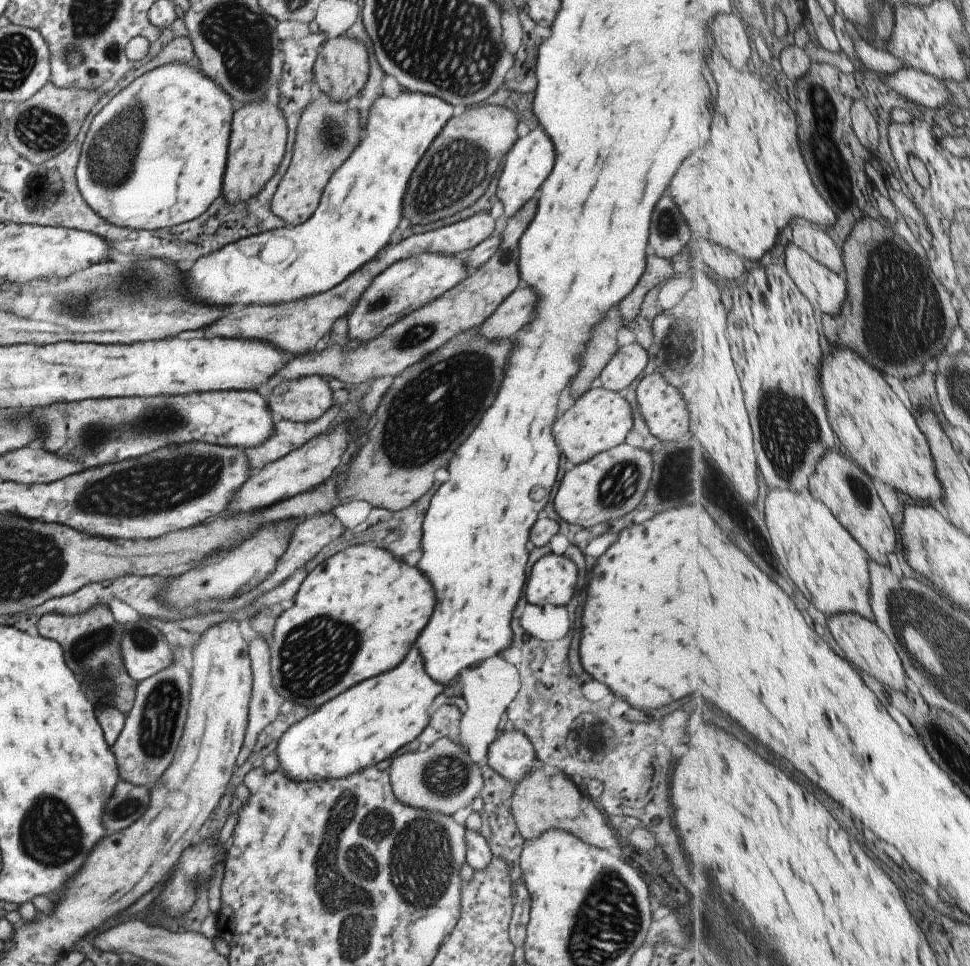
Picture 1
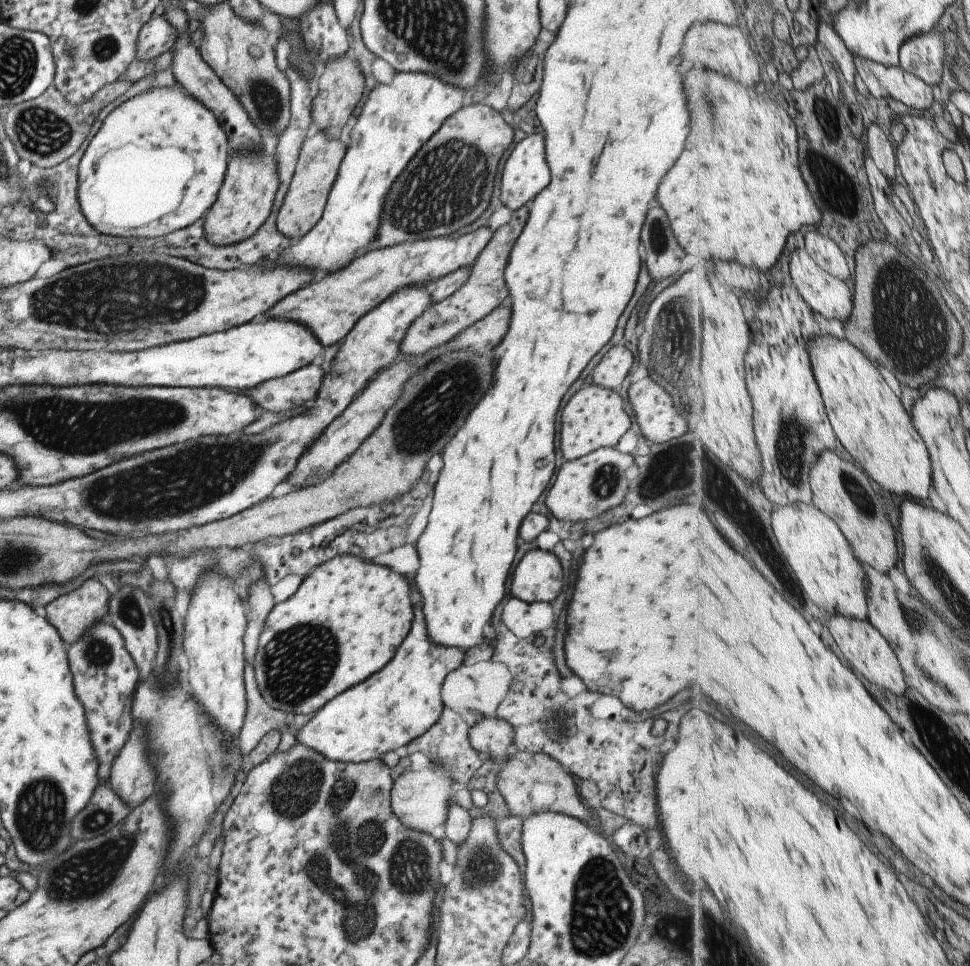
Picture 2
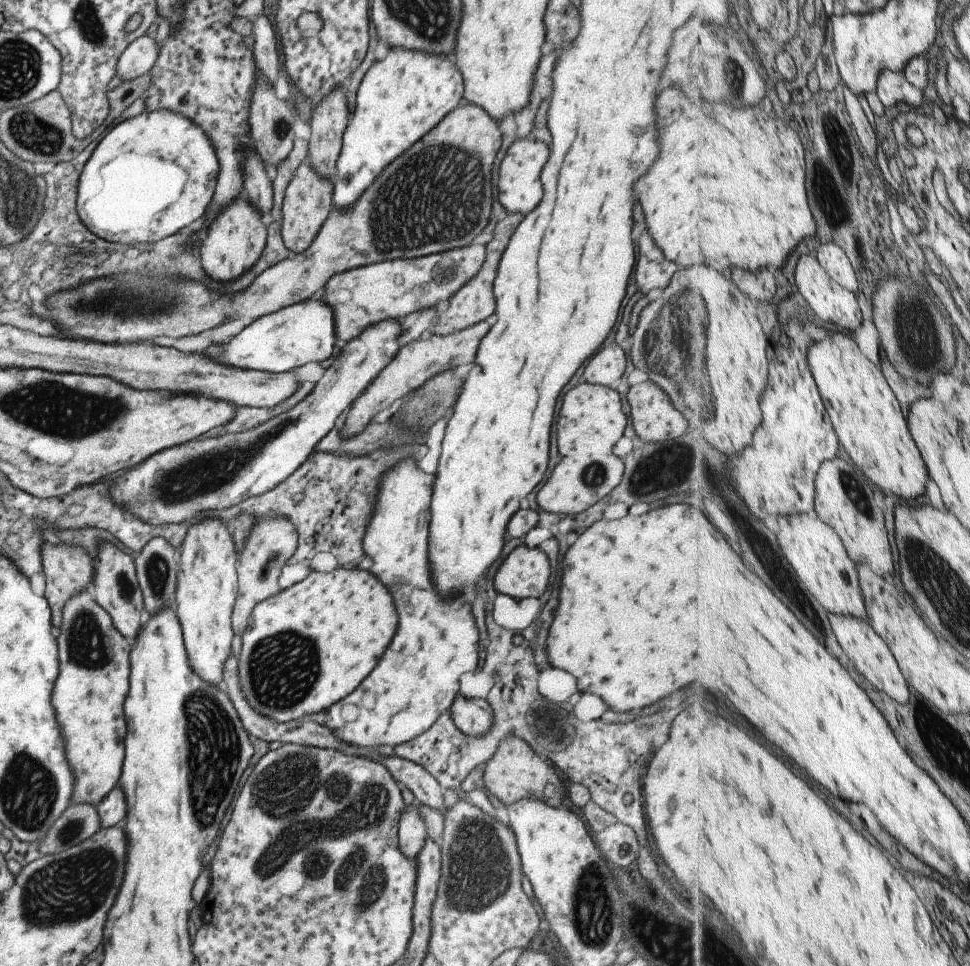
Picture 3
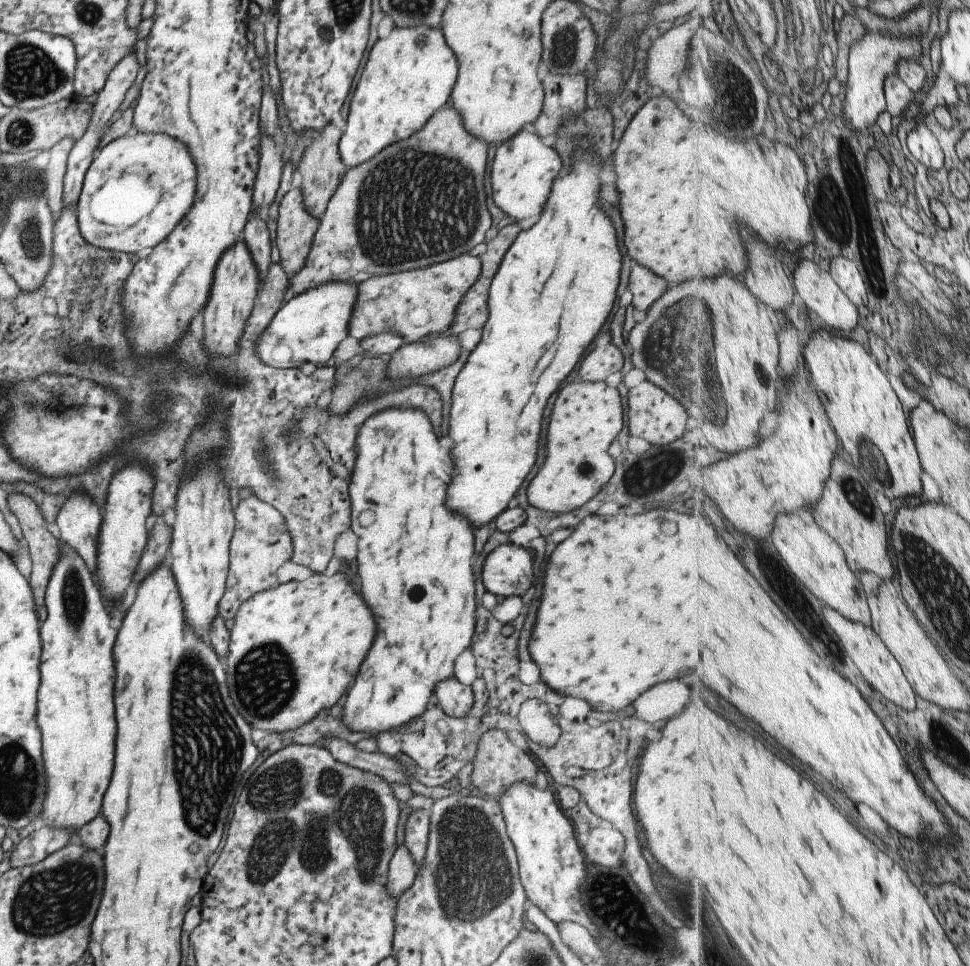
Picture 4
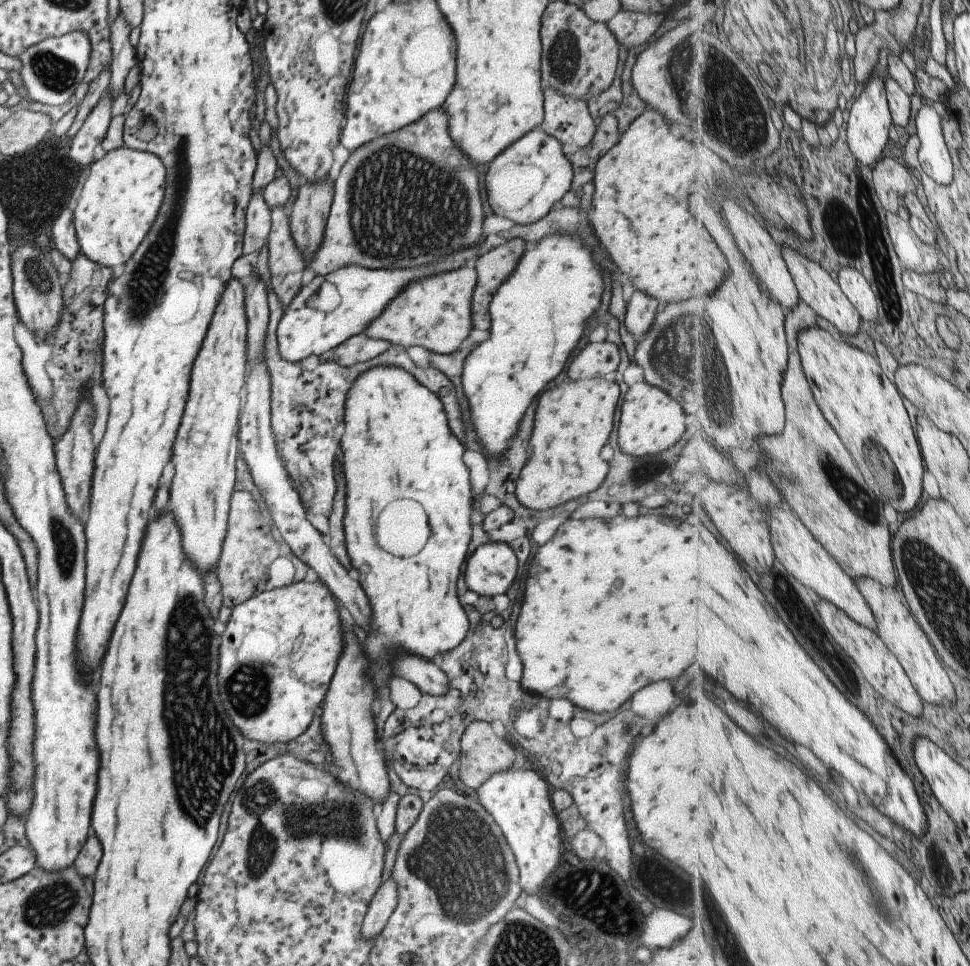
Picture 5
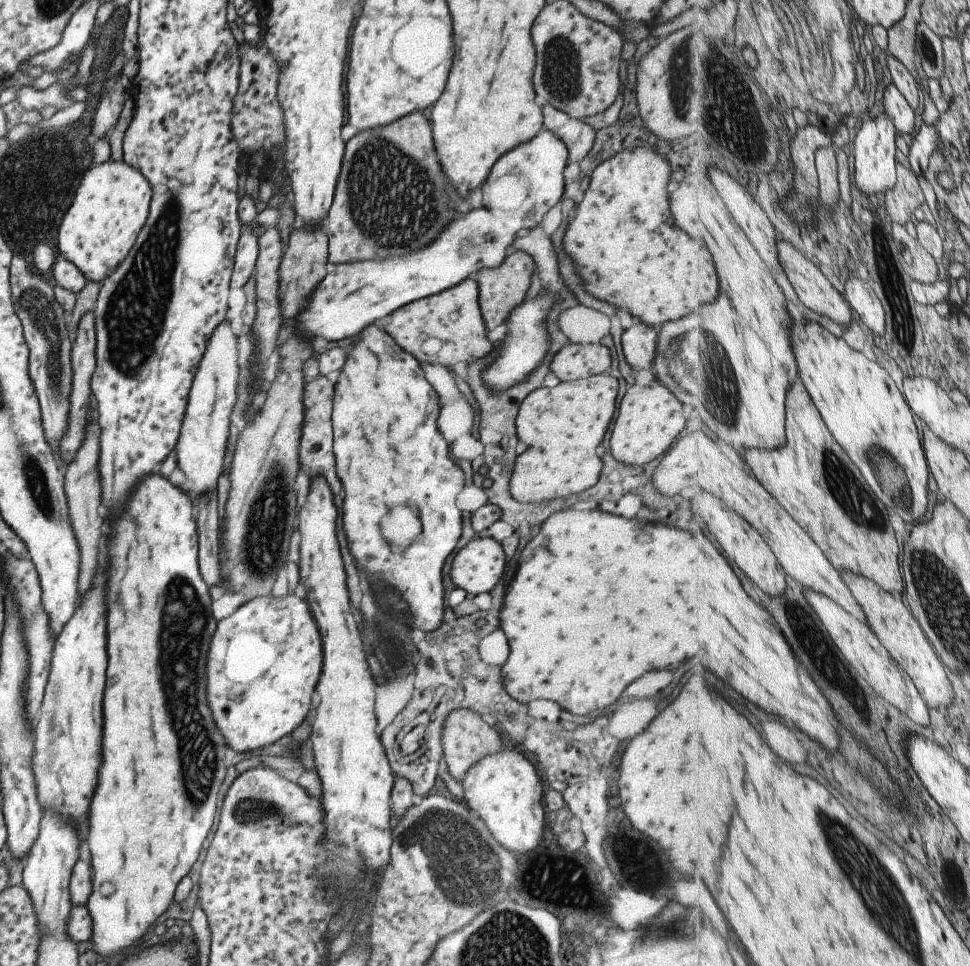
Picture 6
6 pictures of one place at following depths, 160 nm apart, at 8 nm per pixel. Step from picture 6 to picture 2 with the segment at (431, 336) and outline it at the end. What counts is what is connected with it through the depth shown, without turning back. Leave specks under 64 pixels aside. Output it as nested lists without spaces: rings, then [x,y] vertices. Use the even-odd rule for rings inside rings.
[[[485,227],[475,229],[463,236],[449,235],[409,241],[393,248],[371,250],[369,254],[355,258],[353,264],[349,262],[345,268],[331,272],[321,280],[305,283],[261,316],[289,319],[304,324],[323,347],[331,346],[341,338],[345,338],[358,318],[374,309],[398,289],[405,288],[407,285],[428,285],[455,272],[458,268],[469,266],[485,248],[491,235],[492,232]]]

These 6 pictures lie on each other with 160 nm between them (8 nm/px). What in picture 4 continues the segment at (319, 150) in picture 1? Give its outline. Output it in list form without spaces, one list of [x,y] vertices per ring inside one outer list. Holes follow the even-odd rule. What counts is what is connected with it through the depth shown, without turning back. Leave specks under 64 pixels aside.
[[[297,185],[289,189],[278,206],[275,237],[280,265],[287,278],[303,268],[318,222],[304,209]]]

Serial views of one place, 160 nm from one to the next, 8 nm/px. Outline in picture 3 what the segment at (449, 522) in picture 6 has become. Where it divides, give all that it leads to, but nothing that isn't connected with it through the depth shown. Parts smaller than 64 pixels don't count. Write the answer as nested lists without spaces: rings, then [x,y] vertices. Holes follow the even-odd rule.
[[[411,458],[399,460],[399,464],[385,472],[377,486],[377,500],[365,534],[361,540],[365,557],[373,562],[369,572],[389,588],[393,604],[397,608],[397,632],[389,648],[381,654],[373,672],[361,680],[361,684],[342,700],[325,710],[323,726],[333,732],[339,744],[349,744],[349,748],[375,748],[389,745],[391,748],[413,740],[415,736],[436,722],[443,712],[448,711],[453,698],[457,696],[457,679],[463,672],[473,671],[478,662],[478,633],[467,602],[461,600],[441,600],[433,592],[431,568],[427,560],[427,524],[429,524],[429,496],[433,486],[433,476],[421,472]]]

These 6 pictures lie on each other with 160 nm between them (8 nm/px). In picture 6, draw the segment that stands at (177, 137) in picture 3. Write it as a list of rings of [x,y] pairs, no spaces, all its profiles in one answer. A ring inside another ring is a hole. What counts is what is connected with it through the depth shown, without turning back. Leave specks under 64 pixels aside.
[[[112,160],[102,162],[99,166],[92,164],[84,172],[78,189],[58,224],[55,253],[75,266],[85,280],[99,284],[109,276],[110,272],[113,272],[133,246],[136,234],[147,218],[151,193],[147,180],[131,165]]]

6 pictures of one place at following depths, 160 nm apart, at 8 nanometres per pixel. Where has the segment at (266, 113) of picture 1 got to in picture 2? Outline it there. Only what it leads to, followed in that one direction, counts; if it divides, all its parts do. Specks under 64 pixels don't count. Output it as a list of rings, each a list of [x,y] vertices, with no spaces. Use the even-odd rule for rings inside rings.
[[[263,148],[231,154],[216,199],[203,216],[205,238],[215,246],[224,247],[252,237],[270,215],[278,187],[277,175],[275,156],[271,160]]]

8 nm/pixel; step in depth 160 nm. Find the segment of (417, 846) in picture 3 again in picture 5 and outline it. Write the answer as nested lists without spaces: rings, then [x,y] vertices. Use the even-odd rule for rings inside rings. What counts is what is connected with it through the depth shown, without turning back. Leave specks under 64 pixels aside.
[[[389,879],[373,893],[360,922],[360,935],[365,941],[375,940],[385,926],[397,900],[396,884]]]

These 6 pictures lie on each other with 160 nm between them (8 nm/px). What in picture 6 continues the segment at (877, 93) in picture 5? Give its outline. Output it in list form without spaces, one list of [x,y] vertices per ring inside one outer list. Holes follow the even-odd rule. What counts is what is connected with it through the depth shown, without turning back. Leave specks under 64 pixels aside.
[[[882,114],[874,120],[864,117],[863,125],[854,138],[853,151],[856,162],[857,188],[866,195],[880,195],[892,191],[898,183],[897,135],[898,130],[887,114]]]

